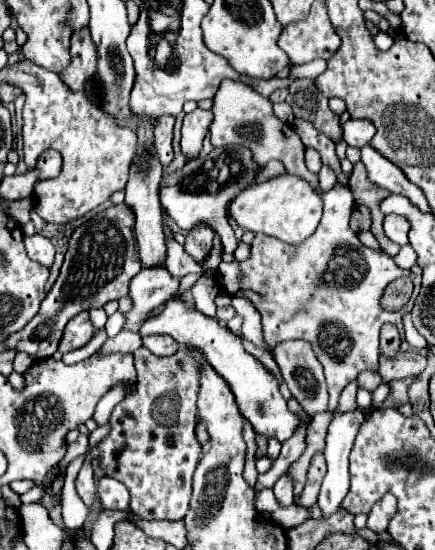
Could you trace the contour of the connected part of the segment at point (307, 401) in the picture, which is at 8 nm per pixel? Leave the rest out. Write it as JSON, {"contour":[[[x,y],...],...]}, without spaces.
{"contour":[[[305,340],[283,342],[275,346],[273,356],[289,386],[289,392],[301,404],[301,408],[309,416],[315,416],[317,412],[325,412],[327,388],[325,388],[323,366],[317,360],[309,342]]]}

